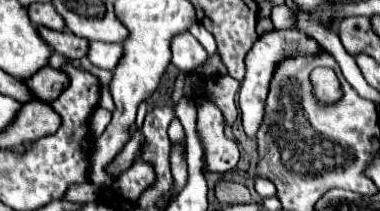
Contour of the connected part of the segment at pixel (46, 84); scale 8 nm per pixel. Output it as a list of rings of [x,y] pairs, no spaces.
[[[42,67],[34,77],[26,81],[26,85],[40,101],[52,103],[62,93],[62,89],[68,87],[68,75],[60,69]]]

